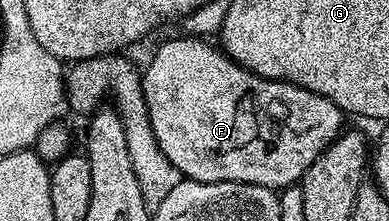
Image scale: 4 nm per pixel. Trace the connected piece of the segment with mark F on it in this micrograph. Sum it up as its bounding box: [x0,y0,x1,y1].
[142,37,346,189]

